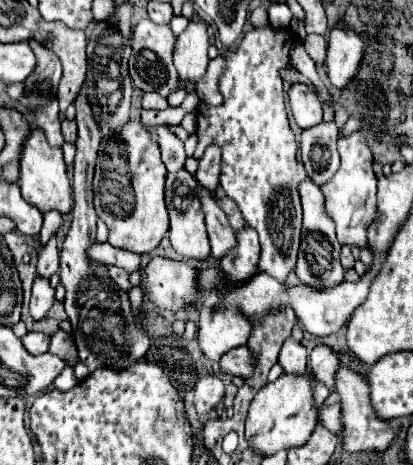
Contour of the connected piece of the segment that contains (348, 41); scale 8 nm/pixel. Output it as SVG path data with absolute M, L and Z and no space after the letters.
M342 21L336 23L330 31L328 57L326 57L328 77L334 87L342 89L356 75L362 53L364 53L364 43L360 35L352 29L346 29Z

